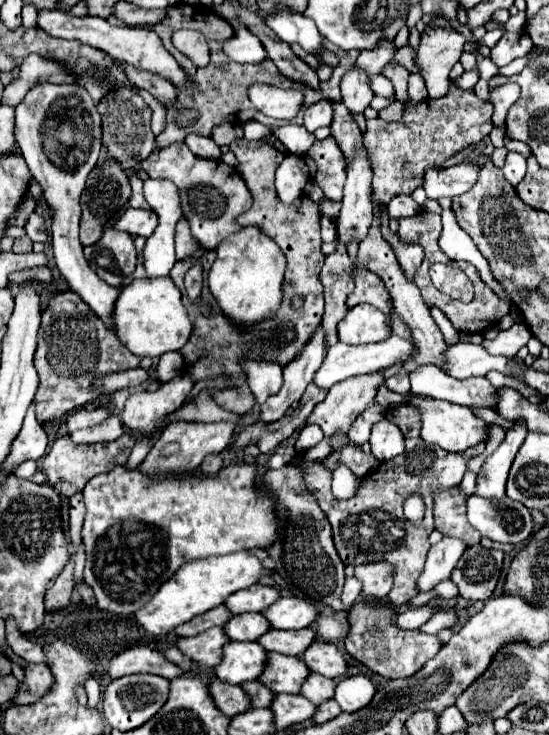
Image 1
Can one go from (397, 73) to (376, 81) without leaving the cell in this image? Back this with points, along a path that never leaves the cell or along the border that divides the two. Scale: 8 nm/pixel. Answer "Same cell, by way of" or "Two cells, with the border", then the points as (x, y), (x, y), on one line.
Two cells, with the border (382, 72), (384, 73), (384, 76), (387, 76), (394, 85), (395, 94), (393, 95), (393, 97)

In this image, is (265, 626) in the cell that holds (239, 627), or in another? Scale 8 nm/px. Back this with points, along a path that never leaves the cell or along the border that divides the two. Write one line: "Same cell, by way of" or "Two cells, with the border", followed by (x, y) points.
Same cell, by way of (240, 625)

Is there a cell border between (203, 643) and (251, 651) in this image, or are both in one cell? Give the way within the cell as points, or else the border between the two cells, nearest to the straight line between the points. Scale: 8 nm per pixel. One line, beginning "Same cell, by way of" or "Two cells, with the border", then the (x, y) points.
Two cells, with the border (215, 669), (215, 667), (218, 666), (218, 664), (221, 664), (221, 661), (223, 660), (224, 646), (228, 645), (228, 642), (230, 641)

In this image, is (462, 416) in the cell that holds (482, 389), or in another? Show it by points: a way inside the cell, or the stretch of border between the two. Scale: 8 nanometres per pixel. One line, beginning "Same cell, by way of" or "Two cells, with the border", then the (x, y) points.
Two cells, with the border (410, 394), (419, 397), (430, 397), (435, 399), (447, 400), (448, 402), (453, 402), (457, 405), (469, 406), (474, 410)

